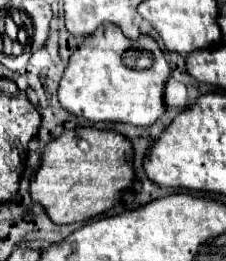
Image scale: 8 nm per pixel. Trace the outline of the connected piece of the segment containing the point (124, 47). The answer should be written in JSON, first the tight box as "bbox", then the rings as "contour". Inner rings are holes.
{"bbox":[58,24,170,126],"contour":[[[102,24],[94,34],[84,38],[80,48],[72,52],[68,68],[58,84],[58,100],[64,110],[88,122],[128,122],[134,126],[150,126],[166,110],[164,86],[168,78],[170,66],[150,36],[128,40],[118,26]],[[136,54],[150,54],[150,68],[134,70],[132,62],[126,58],[130,56],[134,60],[138,58]]]}

